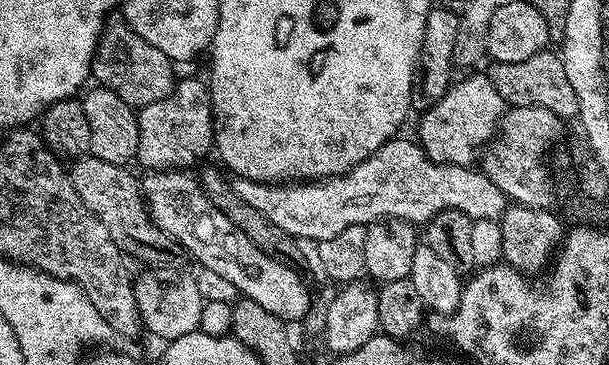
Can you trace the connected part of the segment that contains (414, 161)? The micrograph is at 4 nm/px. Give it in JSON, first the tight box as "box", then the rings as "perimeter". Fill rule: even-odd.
{"box":[232,138,508,244],"perimeter":[[[402,138],[388,140],[351,171],[331,175],[329,179],[277,184],[238,177],[232,186],[244,205],[252,205],[272,225],[299,241],[314,239],[315,244],[344,233],[352,225],[366,227],[380,219],[402,219],[406,223],[425,225],[442,211],[459,211],[472,221],[501,219],[508,206],[507,197],[481,170],[432,161],[413,138]]]}

